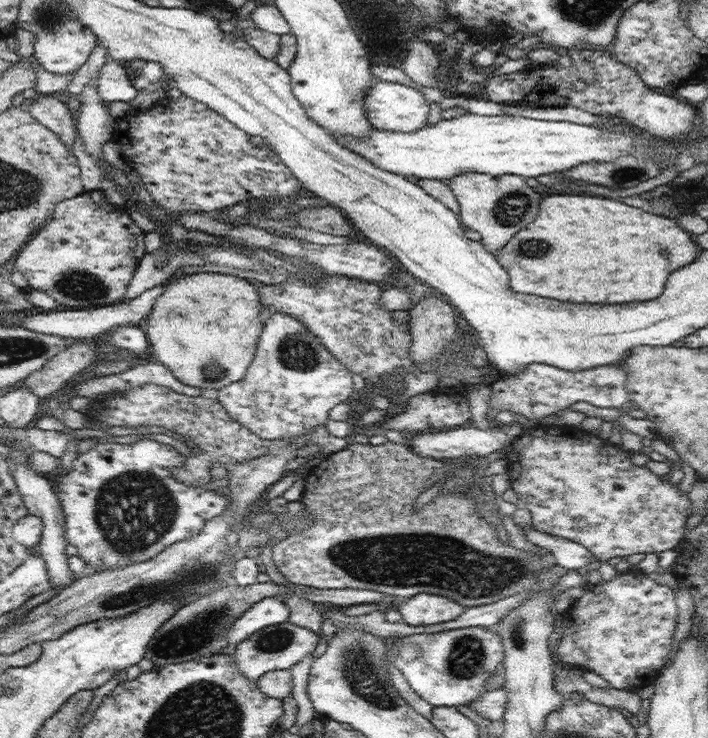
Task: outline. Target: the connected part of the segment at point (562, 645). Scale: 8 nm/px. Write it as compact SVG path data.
M637 566L624 573L618 573L612 580L584 586L584 595L573 601L571 608L563 615L563 637L554 648L559 664L570 664L584 671L595 672L618 690L636 691L653 684L659 676L666 655L672 649L674 631L678 622L678 607L675 591L648 578Z

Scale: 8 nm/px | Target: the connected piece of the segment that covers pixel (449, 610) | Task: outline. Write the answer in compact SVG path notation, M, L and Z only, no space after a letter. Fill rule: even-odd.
M427 592L399 601L396 608L400 611L402 620L410 626L454 620L454 617L462 615L465 609L452 599Z

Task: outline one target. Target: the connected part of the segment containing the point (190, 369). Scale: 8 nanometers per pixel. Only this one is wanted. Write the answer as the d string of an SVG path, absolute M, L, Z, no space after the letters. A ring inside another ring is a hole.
M201 273L187 275L185 278L180 278L175 282L171 282L166 287L166 291L156 300L153 305L153 310L150 316L146 318L144 323L148 325L146 330L147 340L152 351L152 356L156 358L158 362L161 362L182 384L188 384L188 386L194 386L194 388L215 388L218 390L230 383L242 380L252 359L254 359L254 353L256 353L258 338L263 332L264 320L258 316L260 310L263 309L263 305L260 301L260 296L257 292L257 287L254 286L250 281L239 278L238 276L229 276L228 274L212 274L212 273Z

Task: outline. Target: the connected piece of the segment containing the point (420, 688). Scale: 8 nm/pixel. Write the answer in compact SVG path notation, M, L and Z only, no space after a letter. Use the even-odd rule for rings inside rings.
M464 627L430 634L398 637L386 651L387 660L406 677L408 684L433 707L465 705L478 698L488 678L504 658L499 633L490 627Z

